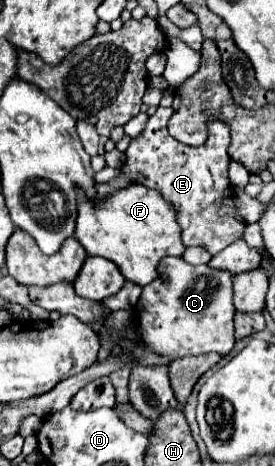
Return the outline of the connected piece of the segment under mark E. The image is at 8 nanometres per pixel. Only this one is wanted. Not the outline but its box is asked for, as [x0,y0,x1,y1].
[97,107,247,255]

